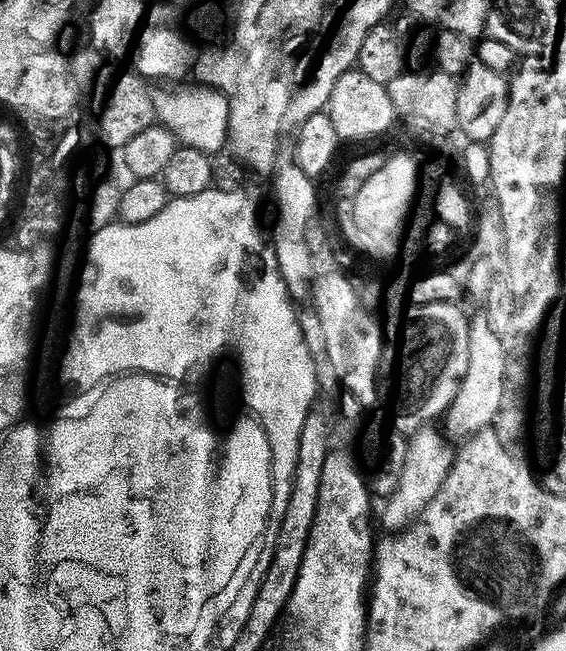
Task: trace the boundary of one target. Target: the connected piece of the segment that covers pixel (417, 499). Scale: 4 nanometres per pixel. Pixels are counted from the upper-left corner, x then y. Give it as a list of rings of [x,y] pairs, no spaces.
[[[425,426],[407,437],[407,452],[405,464],[402,466],[400,483],[396,489],[386,498],[388,504],[384,513],[379,513],[378,524],[384,527],[383,531],[388,534],[403,532],[409,524],[416,521],[422,514],[422,510],[438,494],[446,474],[450,474],[454,459],[454,448],[451,448],[449,437],[439,427]]]

